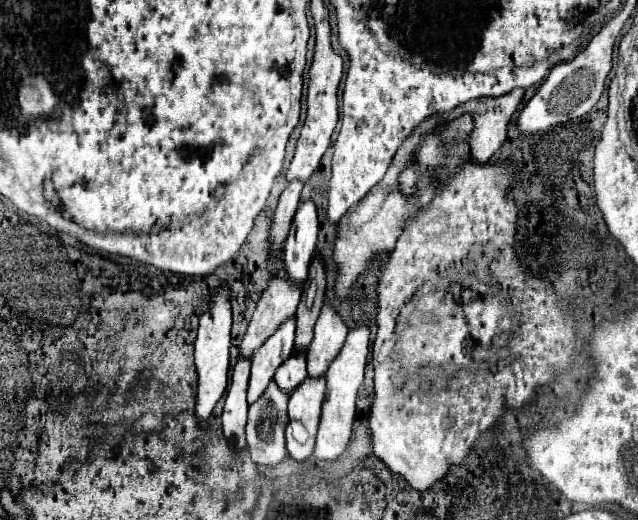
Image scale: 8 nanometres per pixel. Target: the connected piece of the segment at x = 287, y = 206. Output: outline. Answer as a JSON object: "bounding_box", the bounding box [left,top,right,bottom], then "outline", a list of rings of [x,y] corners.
{"bounding_box":[269,180,303,254],"outline":[[[291,180],[287,182],[287,188],[283,190],[281,198],[279,198],[279,204],[275,208],[275,214],[273,214],[273,226],[271,226],[271,236],[269,236],[269,242],[271,242],[271,254],[279,254],[279,250],[283,248],[285,244],[285,238],[287,238],[287,230],[291,226],[291,218],[297,210],[297,204],[299,204],[299,198],[301,198],[301,190],[303,190],[303,182],[299,180]]]}

